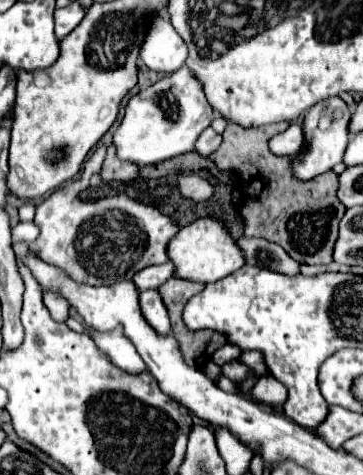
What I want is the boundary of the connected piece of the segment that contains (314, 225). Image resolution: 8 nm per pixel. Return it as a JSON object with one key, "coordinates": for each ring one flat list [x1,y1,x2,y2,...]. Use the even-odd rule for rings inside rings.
{"coordinates":[[229,123,223,131,223,143,209,159,221,171,231,171,247,195,239,213,245,223,245,237,261,237,281,245,295,261,303,265,329,265,333,241,345,207,337,203,337,175,327,171,309,183,291,177,289,157,277,157,267,145,257,145,257,129,241,129],[249,179,249,181,247,181],[261,183,261,189,259,189]]}

